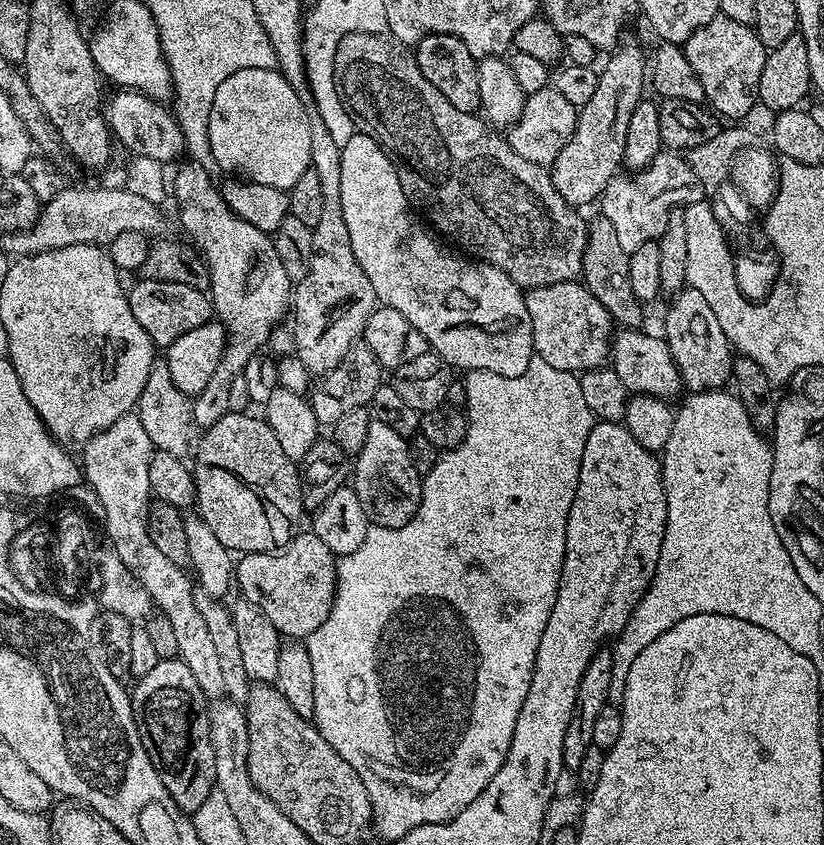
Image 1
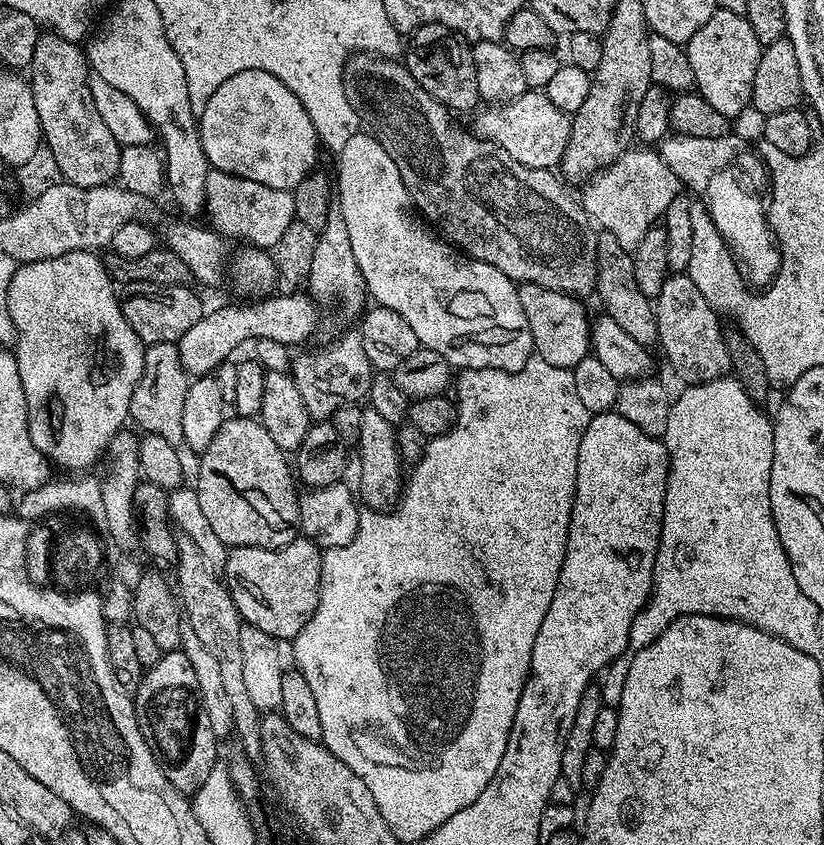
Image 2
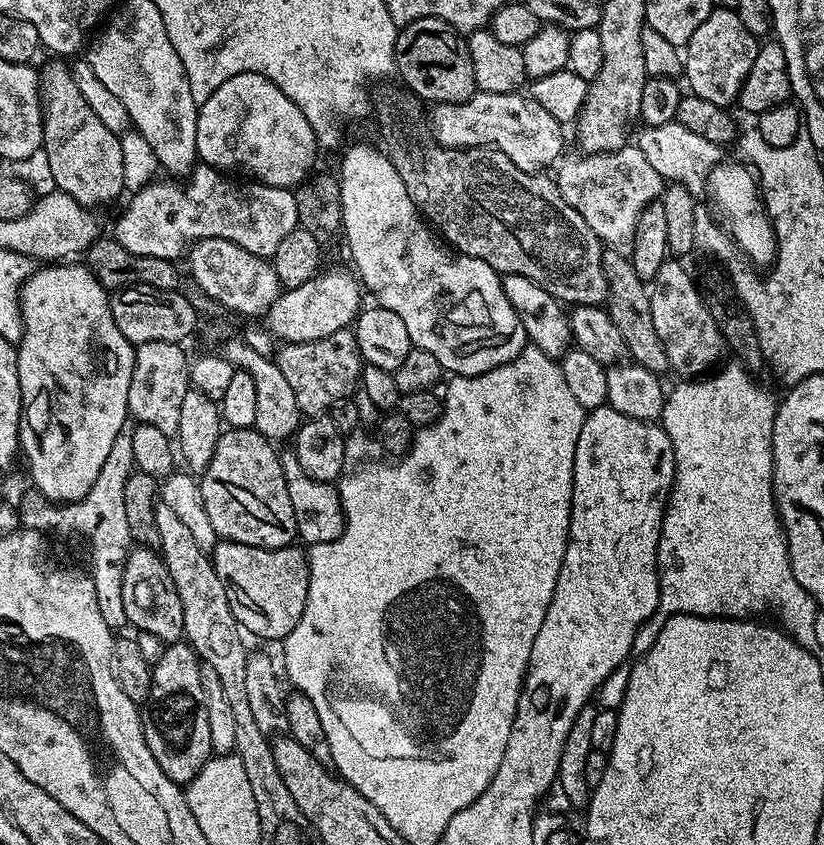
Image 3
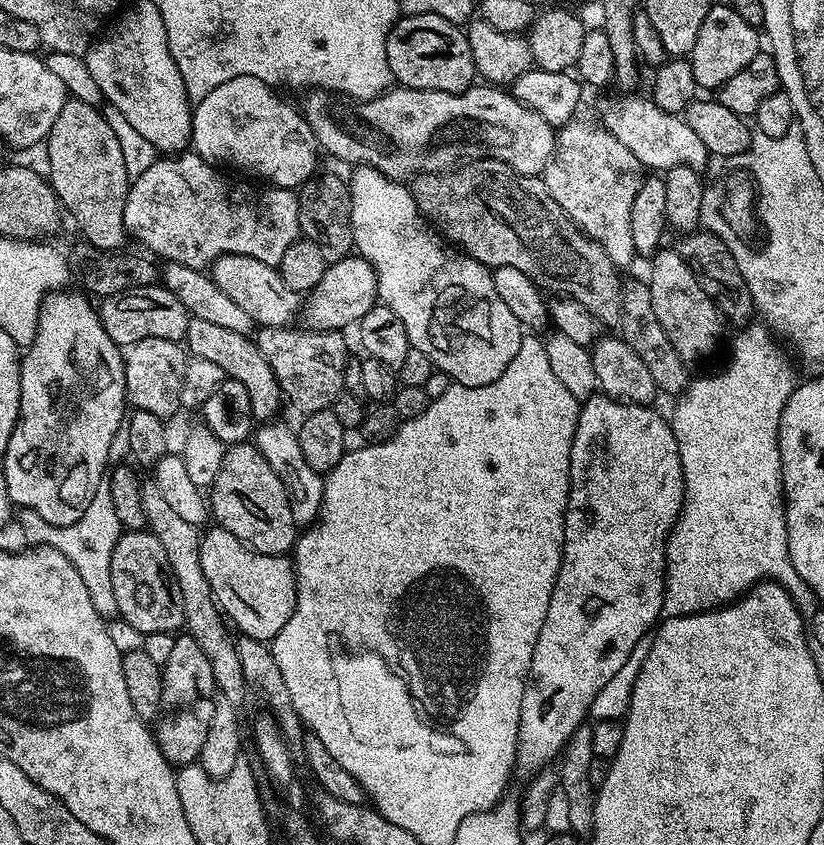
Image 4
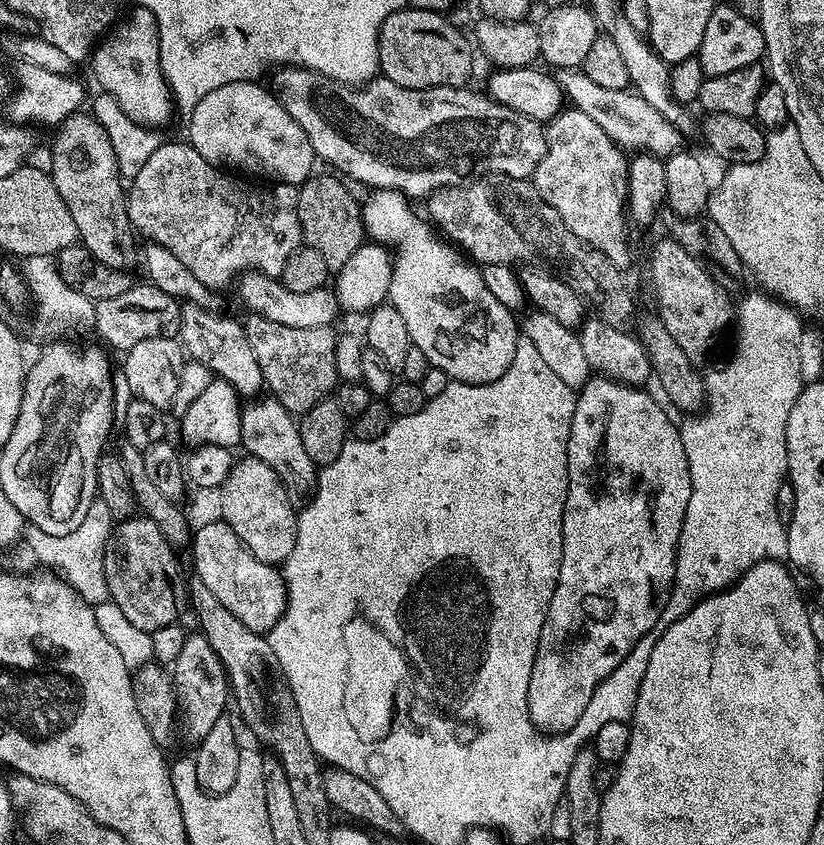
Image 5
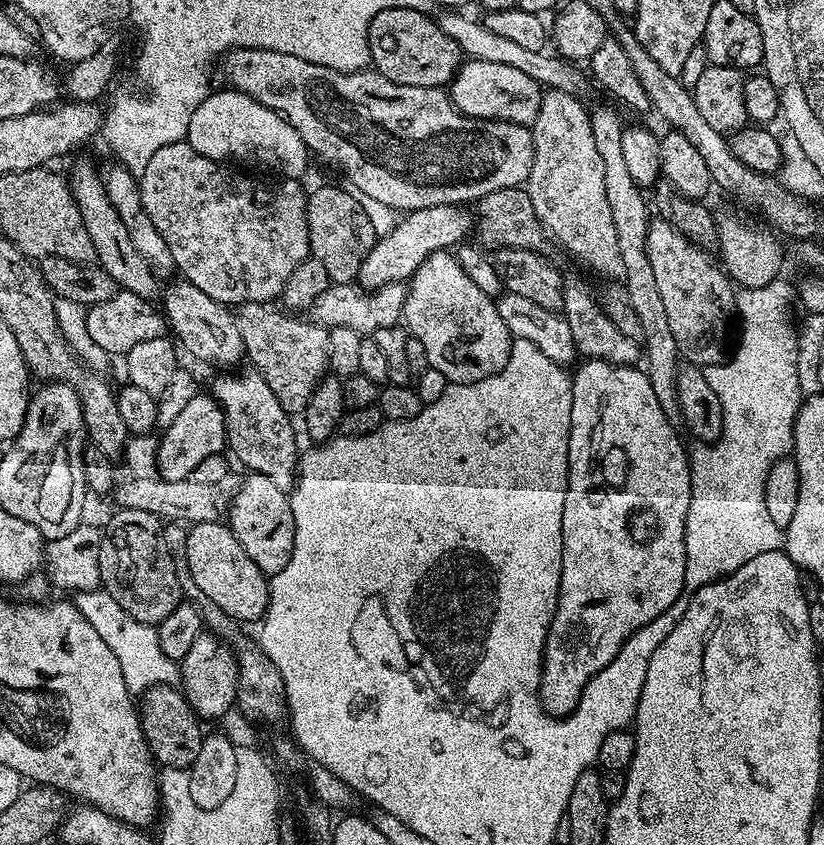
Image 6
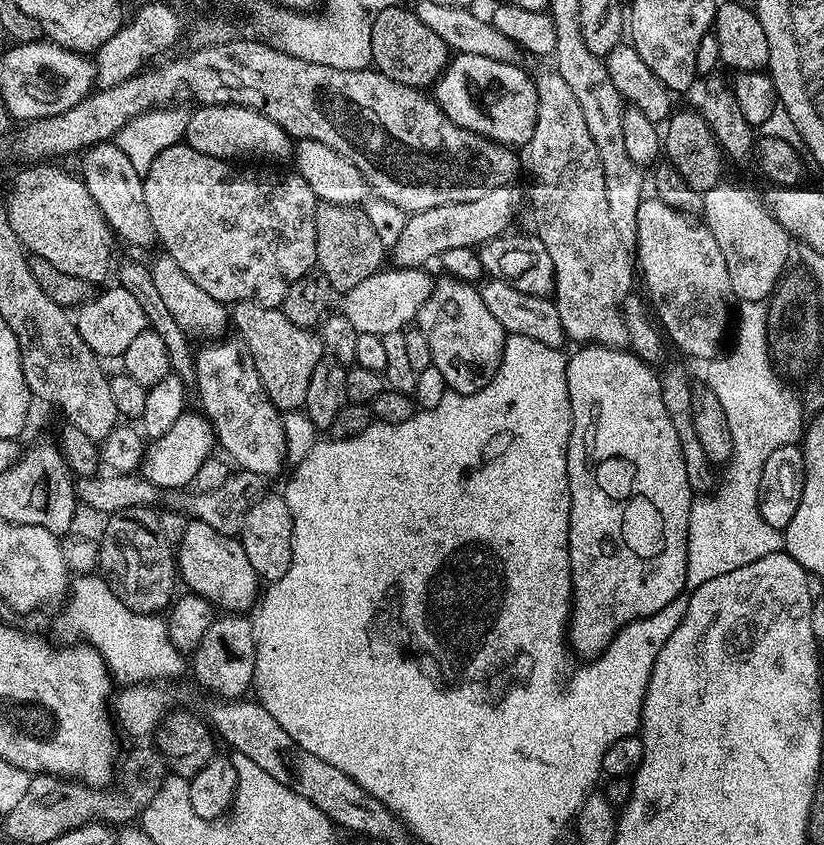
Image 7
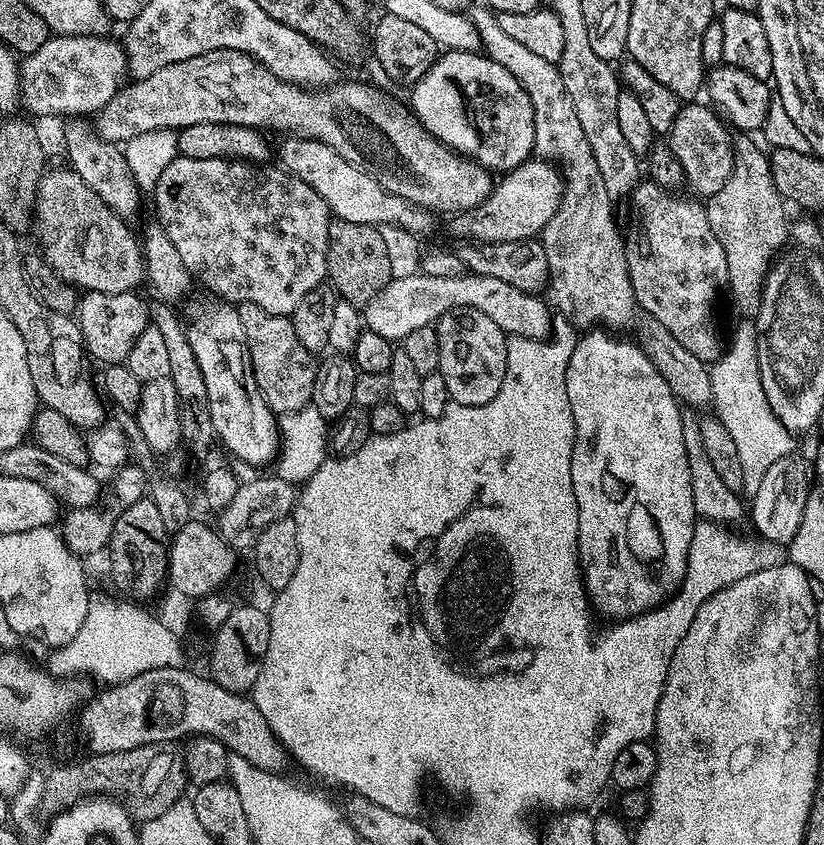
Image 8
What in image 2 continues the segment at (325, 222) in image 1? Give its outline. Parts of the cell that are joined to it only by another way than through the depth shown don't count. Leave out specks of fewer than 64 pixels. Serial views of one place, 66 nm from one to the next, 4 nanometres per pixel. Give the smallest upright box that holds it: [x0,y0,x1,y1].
[306,206,366,321]

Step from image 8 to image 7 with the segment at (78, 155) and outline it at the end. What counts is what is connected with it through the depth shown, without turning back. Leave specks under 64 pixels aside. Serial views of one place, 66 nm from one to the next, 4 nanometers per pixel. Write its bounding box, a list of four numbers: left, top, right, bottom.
[78,142,157,248]

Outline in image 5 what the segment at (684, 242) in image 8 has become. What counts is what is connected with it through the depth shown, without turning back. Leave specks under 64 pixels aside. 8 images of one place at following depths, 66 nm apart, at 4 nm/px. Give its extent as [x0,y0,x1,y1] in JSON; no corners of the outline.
[652,238,734,362]

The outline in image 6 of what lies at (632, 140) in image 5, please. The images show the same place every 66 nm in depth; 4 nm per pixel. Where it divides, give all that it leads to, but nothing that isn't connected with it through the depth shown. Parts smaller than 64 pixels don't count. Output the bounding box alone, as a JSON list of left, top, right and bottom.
[438,10,584,93]

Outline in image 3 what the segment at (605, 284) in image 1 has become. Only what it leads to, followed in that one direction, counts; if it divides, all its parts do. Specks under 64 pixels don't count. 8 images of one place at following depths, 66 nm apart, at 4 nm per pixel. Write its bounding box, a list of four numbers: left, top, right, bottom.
[604,247,669,374]

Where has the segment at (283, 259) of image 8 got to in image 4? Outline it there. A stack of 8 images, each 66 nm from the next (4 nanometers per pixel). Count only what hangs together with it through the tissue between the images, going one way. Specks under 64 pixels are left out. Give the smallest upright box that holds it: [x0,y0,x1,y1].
[124,150,301,270]

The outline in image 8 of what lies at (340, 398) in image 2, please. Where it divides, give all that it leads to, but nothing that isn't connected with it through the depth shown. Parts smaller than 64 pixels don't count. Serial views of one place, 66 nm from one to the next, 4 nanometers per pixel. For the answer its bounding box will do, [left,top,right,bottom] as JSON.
[236,302,313,414]

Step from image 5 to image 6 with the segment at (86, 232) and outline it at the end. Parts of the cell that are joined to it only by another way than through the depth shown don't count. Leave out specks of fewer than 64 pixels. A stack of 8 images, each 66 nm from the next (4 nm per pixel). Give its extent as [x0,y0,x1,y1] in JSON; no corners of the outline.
[70,161,162,301]

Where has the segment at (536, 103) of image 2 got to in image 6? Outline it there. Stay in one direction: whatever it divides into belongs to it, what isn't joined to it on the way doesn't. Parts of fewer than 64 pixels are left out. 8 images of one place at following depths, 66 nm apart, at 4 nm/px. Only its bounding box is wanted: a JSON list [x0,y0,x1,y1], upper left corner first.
[223,48,534,214]

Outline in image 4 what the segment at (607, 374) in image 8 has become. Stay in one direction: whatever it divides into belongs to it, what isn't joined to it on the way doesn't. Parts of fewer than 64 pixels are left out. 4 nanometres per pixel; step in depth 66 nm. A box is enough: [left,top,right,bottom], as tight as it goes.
[516,394,684,769]

